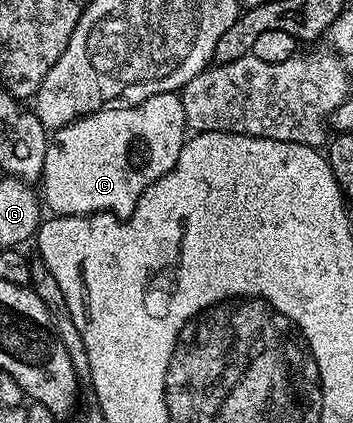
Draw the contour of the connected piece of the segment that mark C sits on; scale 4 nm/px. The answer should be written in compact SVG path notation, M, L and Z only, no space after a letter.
M167 91L146 97L146 101L141 103L113 105L103 111L94 111L83 119L77 119L74 129L53 130L48 140L42 176L42 199L47 210L49 207L53 216L101 213L117 217L131 215L146 188L174 169L186 142L187 125L179 94Z

